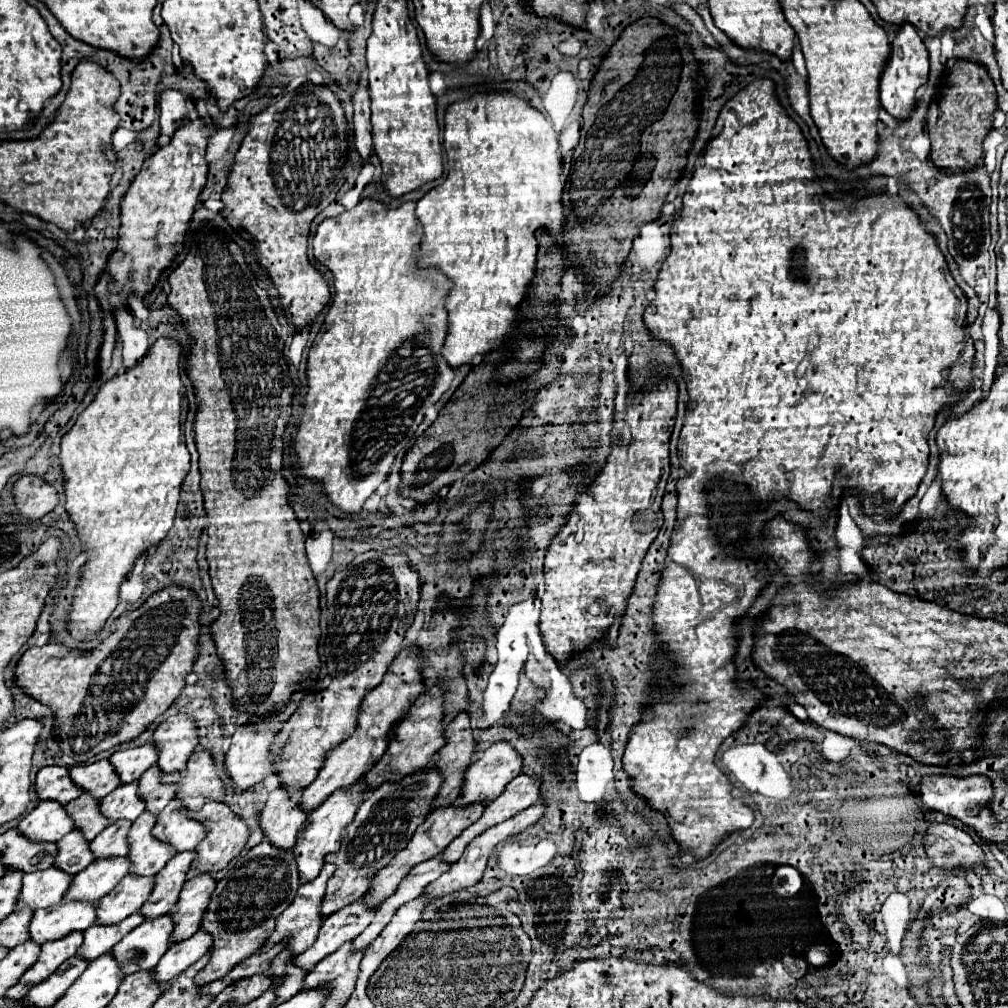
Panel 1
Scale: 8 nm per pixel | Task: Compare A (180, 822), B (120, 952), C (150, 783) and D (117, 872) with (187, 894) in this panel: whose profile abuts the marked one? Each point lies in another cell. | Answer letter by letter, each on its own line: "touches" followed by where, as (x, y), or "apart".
A: apart
B: touches (173, 927)
C: apart
D: apart

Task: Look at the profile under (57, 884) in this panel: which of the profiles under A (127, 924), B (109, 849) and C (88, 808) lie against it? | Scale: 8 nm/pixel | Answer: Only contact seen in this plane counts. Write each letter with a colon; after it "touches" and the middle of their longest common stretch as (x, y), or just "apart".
A: apart
B: apart
C: apart

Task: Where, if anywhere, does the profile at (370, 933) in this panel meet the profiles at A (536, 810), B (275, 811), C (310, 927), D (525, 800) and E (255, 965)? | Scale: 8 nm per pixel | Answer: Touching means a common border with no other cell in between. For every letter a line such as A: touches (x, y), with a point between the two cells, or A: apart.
A: touches (437, 878)
B: apart
C: apart
D: touches (445, 860)
E: apart

